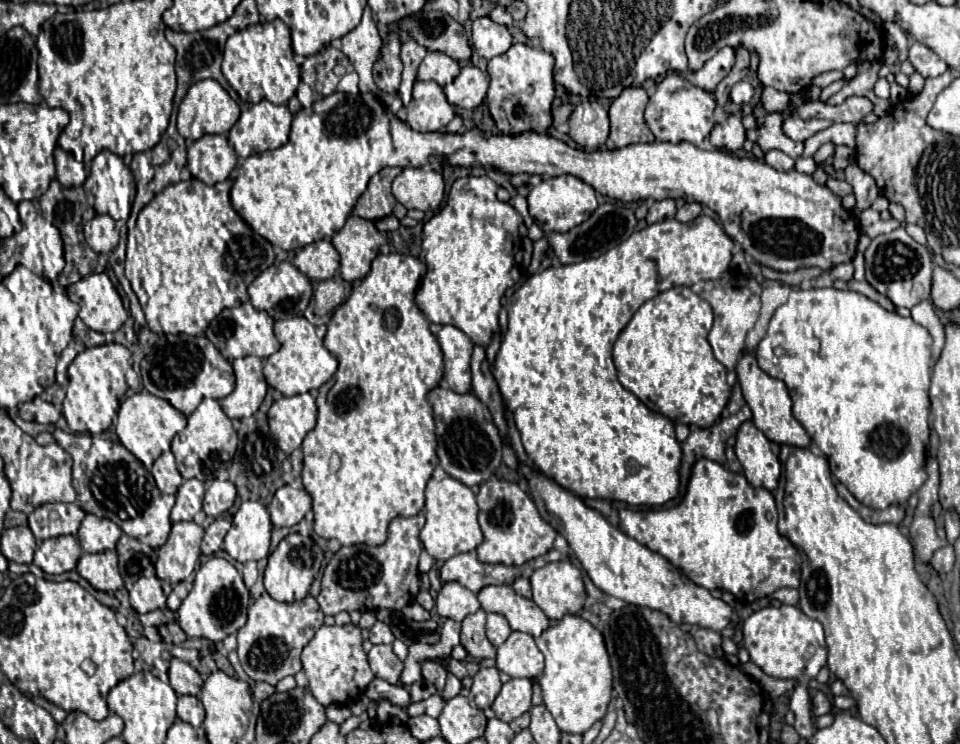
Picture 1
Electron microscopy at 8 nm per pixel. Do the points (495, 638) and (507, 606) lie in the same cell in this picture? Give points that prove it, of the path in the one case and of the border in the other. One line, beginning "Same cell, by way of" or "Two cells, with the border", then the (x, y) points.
Two cells, with the border (487, 613), (502, 614), (502, 616), (504, 616), (504, 618), (506, 618), (506, 620), (508, 620), (508, 622), (510, 623), (511, 629), (513, 631)

